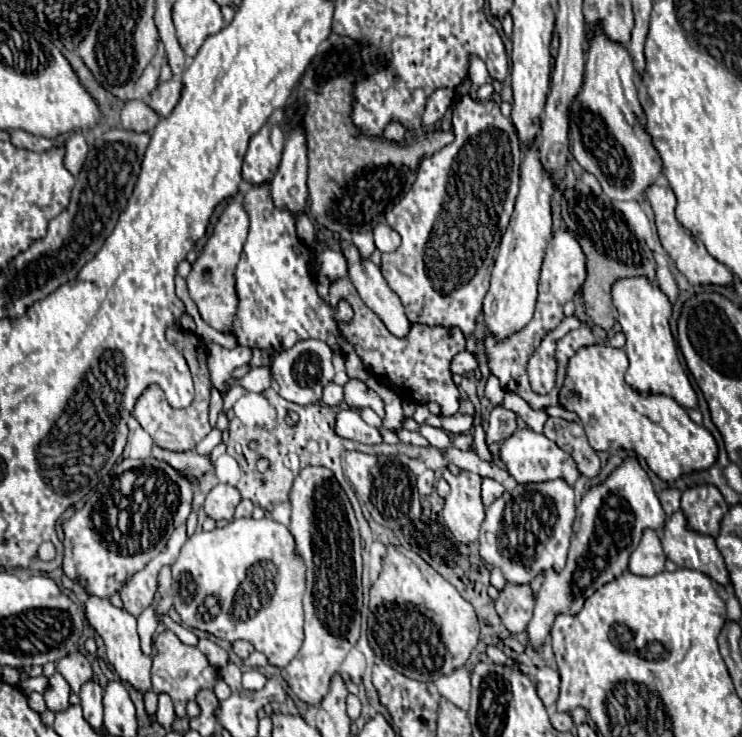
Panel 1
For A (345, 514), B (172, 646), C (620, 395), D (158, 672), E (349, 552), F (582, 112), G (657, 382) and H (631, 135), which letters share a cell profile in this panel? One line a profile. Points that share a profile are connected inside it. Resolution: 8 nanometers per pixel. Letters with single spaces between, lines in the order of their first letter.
A E
B D
C
F H
G

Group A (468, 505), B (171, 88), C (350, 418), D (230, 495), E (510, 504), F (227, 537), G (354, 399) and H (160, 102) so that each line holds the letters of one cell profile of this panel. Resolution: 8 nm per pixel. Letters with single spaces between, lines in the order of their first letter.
A
B H
C
D
E
F
G

